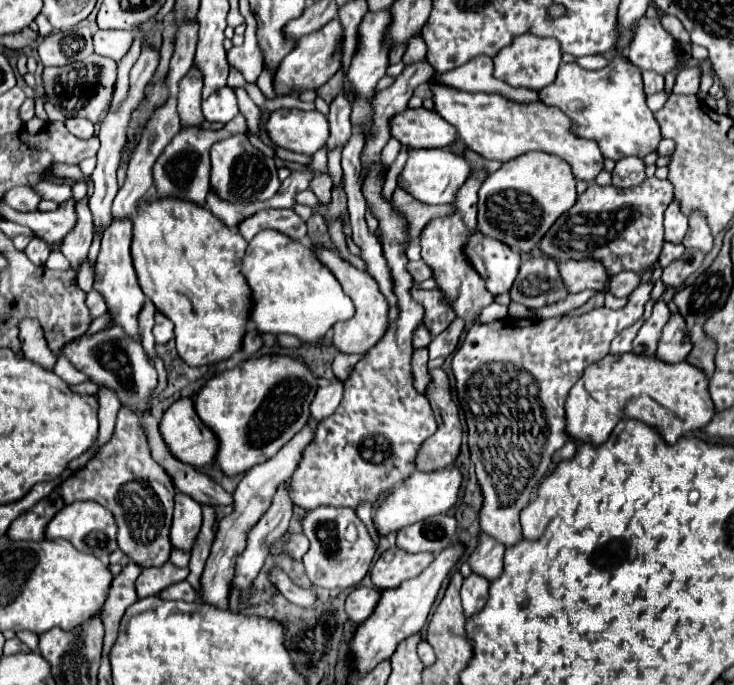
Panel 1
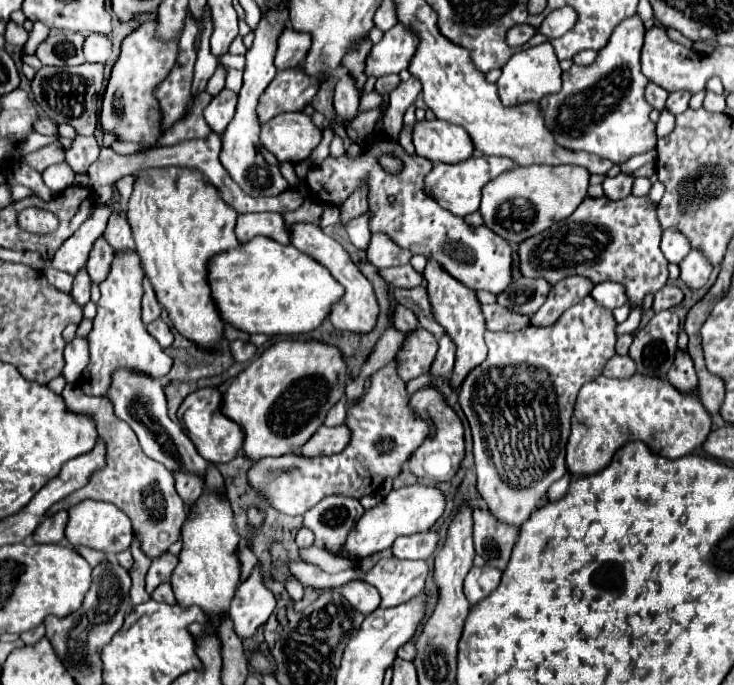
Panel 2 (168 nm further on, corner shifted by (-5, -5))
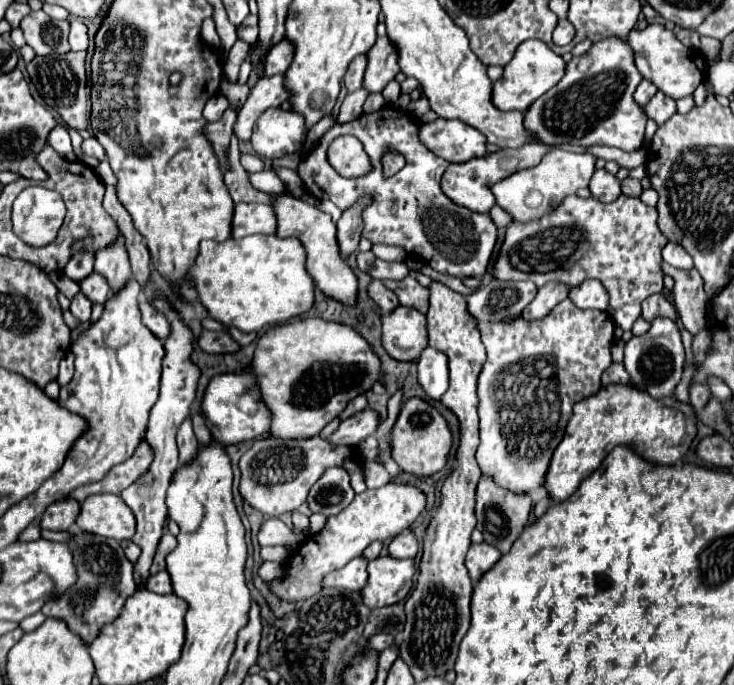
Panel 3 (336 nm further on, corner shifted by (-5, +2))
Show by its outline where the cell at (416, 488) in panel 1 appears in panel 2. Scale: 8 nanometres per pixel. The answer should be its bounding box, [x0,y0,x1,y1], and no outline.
[341,483,445,559]

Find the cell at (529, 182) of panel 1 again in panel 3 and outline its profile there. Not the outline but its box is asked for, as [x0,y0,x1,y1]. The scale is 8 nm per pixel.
[493,148,595,222]

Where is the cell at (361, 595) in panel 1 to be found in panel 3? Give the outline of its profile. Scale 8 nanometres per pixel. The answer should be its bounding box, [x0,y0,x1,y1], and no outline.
[323,556,367,592]

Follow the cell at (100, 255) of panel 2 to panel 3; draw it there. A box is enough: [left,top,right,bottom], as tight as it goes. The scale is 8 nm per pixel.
[81,272,109,304]

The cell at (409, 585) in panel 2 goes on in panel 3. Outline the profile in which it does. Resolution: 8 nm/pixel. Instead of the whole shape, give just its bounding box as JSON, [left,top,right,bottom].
[361,556,415,608]

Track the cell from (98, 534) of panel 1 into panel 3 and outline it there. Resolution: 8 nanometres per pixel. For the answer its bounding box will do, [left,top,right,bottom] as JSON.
[77,494,135,540]

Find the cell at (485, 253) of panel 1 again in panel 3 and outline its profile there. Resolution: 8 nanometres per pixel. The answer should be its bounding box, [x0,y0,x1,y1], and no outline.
[297,106,497,280]

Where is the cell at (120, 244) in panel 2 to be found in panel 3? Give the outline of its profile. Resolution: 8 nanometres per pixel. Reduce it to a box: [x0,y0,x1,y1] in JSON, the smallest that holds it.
[95,238,133,292]

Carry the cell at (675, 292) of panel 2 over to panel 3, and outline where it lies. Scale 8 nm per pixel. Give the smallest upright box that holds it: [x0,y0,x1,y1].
[641,292,675,322]

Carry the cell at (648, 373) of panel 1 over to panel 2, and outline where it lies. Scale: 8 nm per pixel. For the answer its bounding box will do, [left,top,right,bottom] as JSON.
[567,375,711,477]

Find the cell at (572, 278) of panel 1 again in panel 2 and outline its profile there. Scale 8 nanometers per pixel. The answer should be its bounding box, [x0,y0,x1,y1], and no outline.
[531,277,593,327]

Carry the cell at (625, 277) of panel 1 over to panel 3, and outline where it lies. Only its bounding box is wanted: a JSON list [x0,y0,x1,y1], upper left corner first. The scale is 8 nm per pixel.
[569,280,609,310]

